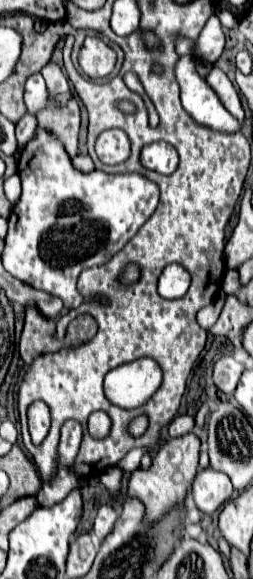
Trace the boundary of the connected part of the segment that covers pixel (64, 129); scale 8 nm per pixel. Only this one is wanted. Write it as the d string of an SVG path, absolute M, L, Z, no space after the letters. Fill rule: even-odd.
M72 98L64 108L56 110L54 106L50 106L48 110L44 110L44 114L40 114L38 118L40 126L54 134L66 148L68 156L74 158L78 154L78 128L80 128L80 106L76 102L76 98Z

